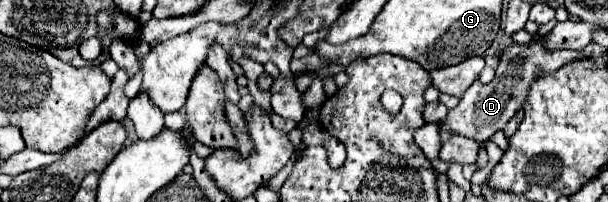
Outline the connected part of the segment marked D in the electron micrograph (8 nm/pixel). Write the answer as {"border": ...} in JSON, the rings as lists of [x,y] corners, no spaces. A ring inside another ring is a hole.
{"border":[[[534,38],[528,44],[516,44],[514,42],[510,48],[506,48],[499,55],[496,78],[490,84],[472,84],[464,92],[458,106],[454,110],[450,110],[444,120],[438,122],[442,142],[446,142],[450,136],[464,136],[464,138],[470,138],[476,142],[486,142],[494,132],[502,130],[508,124],[508,120],[522,108],[524,98],[528,96],[528,88],[530,88],[532,80],[536,80],[538,74],[552,74],[564,64],[582,58],[582,54],[578,50],[544,52],[544,48],[540,48],[540,44],[536,44],[536,40],[538,38]],[[524,46],[528,46],[528,50],[524,52],[524,54],[528,54],[526,58],[522,56]]]}

